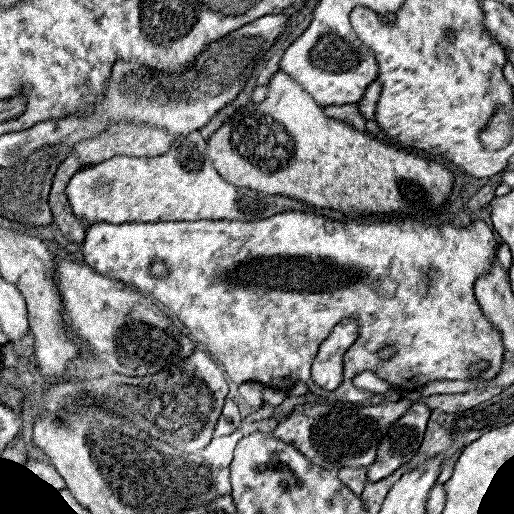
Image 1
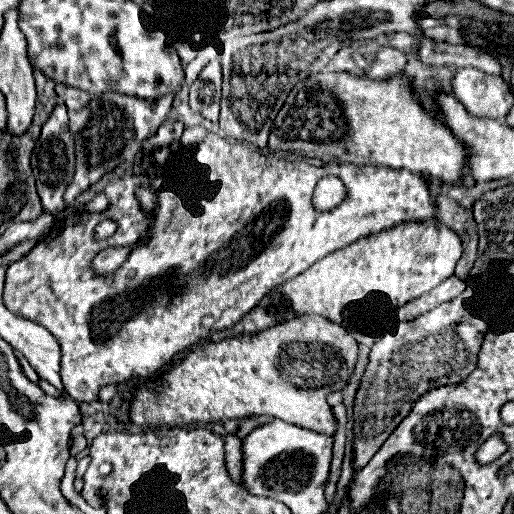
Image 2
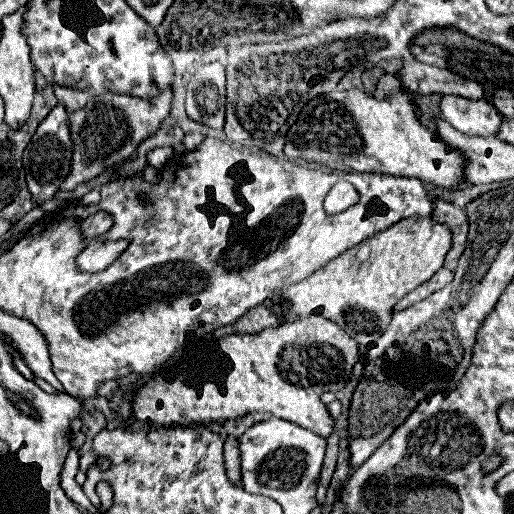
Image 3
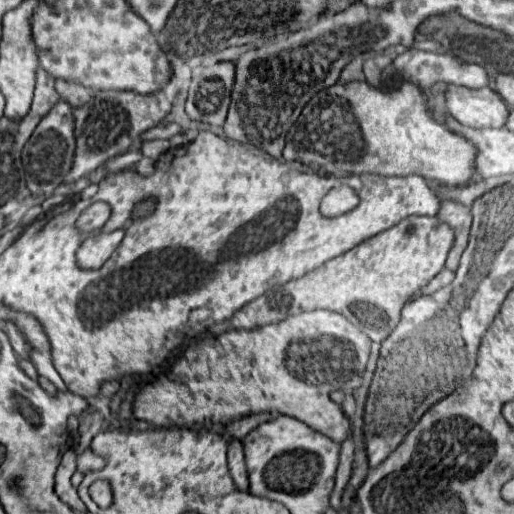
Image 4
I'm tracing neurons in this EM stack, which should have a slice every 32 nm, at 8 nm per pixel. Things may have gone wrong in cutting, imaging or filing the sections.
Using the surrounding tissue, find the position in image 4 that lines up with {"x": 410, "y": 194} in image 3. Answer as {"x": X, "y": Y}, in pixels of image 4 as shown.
{"x": 411, "y": 192}

